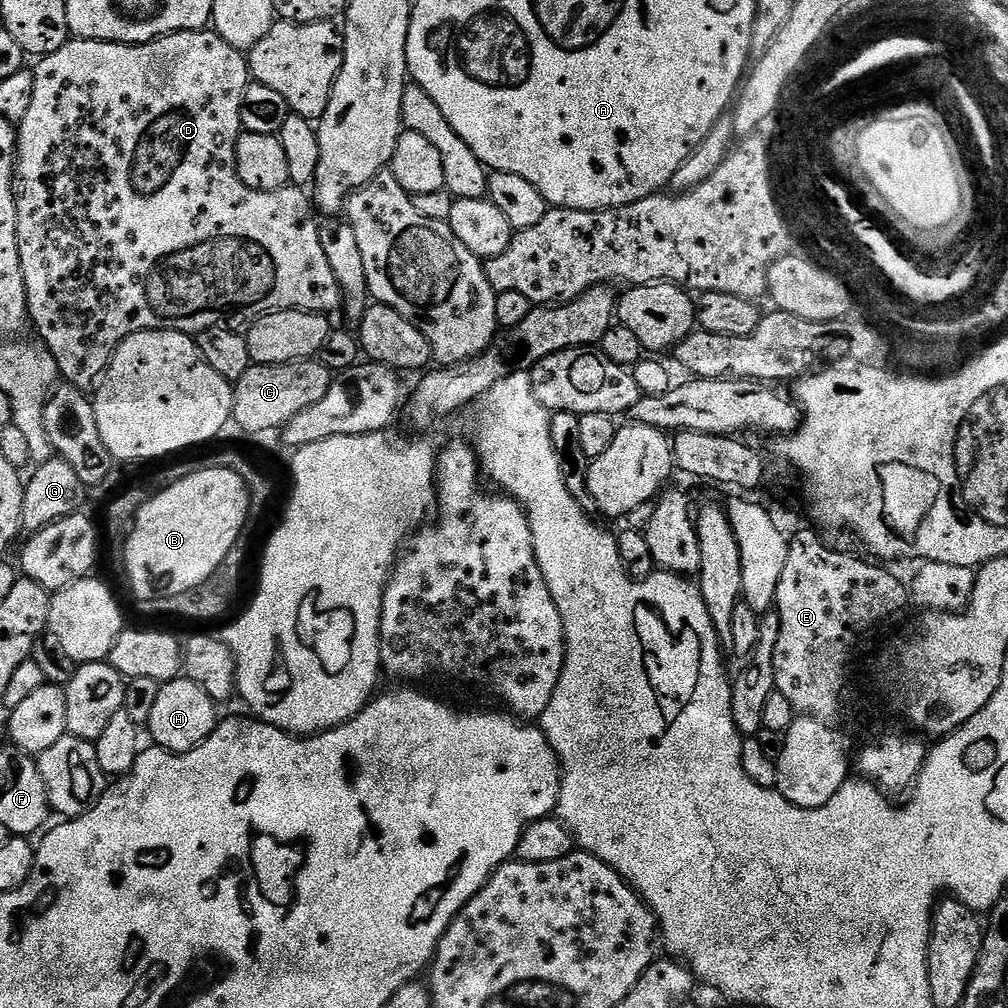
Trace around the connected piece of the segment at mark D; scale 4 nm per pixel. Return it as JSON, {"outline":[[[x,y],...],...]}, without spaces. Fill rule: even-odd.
{"outline":[[[201,30],[199,32],[171,32],[169,36],[160,36],[157,40],[151,40],[149,44],[115,44],[105,40],[78,40],[69,38],[66,43],[54,54],[43,57],[40,64],[34,68],[34,99],[30,101],[30,110],[26,118],[18,125],[16,133],[16,178],[12,182],[12,193],[16,199],[16,237],[18,238],[18,256],[22,266],[22,278],[26,282],[26,298],[28,299],[28,319],[31,327],[36,327],[40,335],[39,343],[54,358],[58,366],[60,376],[63,377],[71,387],[88,390],[93,387],[108,371],[108,363],[118,350],[118,346],[130,334],[138,334],[146,330],[174,330],[175,332],[187,332],[199,334],[211,328],[226,328],[235,325],[237,329],[244,330],[256,323],[261,316],[270,312],[319,312],[321,314],[332,314],[342,304],[338,278],[334,278],[334,270],[330,270],[330,262],[326,262],[326,254],[322,251],[322,238],[320,237],[320,224],[316,220],[317,213],[314,211],[313,201],[310,199],[303,187],[289,186],[280,188],[276,192],[263,192],[262,190],[250,190],[242,178],[238,178],[236,169],[236,143],[242,131],[240,126],[240,111],[242,110],[242,98],[250,83],[248,61],[241,49],[230,46],[219,36],[215,30]]]}

